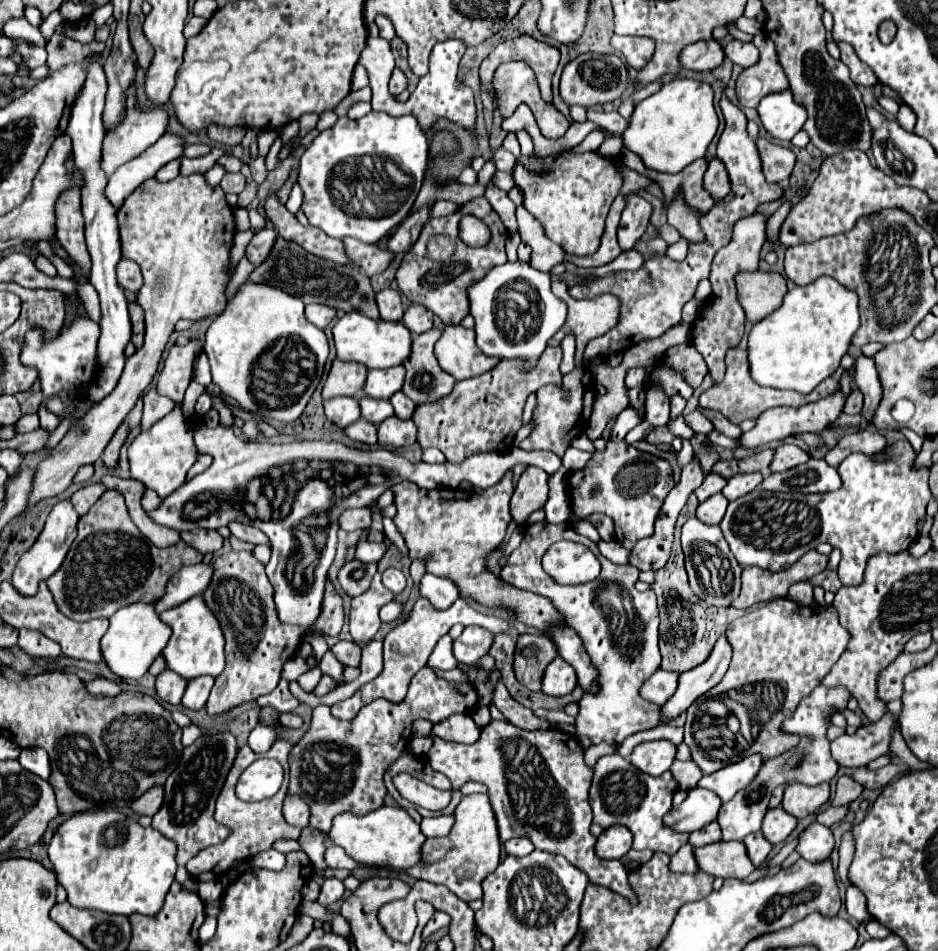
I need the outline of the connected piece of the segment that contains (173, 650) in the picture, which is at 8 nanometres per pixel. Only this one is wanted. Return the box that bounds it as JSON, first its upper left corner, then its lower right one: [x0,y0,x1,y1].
[160,595,226,679]

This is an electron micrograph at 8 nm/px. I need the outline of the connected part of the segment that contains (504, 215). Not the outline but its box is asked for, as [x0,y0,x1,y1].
[487,183,517,234]

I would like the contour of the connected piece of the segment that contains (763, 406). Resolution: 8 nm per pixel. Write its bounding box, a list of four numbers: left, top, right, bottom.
[700,347,840,423]

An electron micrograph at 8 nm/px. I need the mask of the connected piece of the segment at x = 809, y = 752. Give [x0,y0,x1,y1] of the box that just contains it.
[718,687,848,841]

